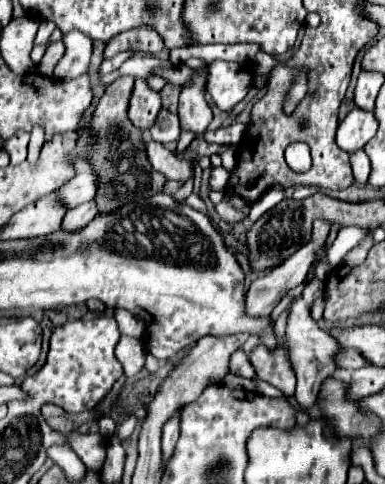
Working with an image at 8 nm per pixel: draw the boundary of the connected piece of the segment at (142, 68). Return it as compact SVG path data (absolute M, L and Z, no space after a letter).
M134 53L130 59L126 59L126 61L122 63L120 69L116 69L116 71L112 71L112 73L108 73L108 75L102 75L102 81L100 81L100 83L102 83L102 87L108 87L110 83L114 83L116 79L120 79L120 77L124 77L124 75L132 75L132 77L148 77L150 71L152 71L154 67L158 67L158 65L162 65L162 67L170 67L170 61L162 63L162 61L158 61L156 57L152 57L152 55Z

